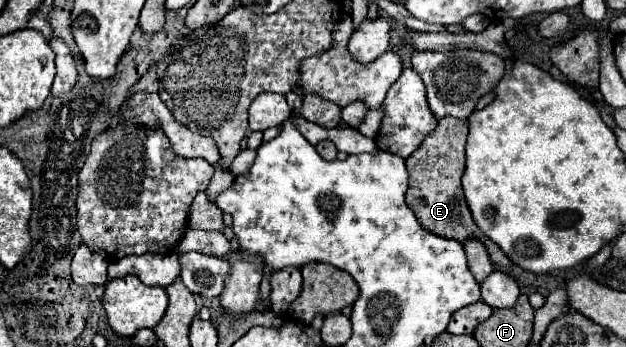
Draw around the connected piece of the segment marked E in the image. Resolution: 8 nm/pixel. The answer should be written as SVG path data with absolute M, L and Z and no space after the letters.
M443 118L439 120L437 128L423 140L421 148L415 150L407 158L407 170L409 170L409 190L407 190L407 206L417 216L419 224L433 232L435 236L445 236L457 242L465 240L479 240L485 244L491 260L497 266L509 266L511 260L503 254L503 250L491 242L483 232L477 228L477 224L471 218L469 206L463 196L461 188L461 176L465 172L465 138L469 132L469 122L461 118Z

